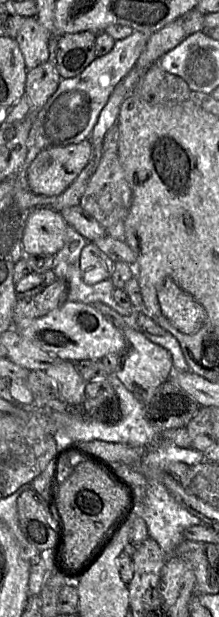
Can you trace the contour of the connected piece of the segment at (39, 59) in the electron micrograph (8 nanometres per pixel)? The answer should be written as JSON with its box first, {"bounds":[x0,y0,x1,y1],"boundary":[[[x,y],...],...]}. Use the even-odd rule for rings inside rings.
{"bounds":[16,17,50,70],"boundary":[[[25,17],[16,40],[23,54],[27,70],[30,70],[50,59],[50,32],[36,17]]]}

